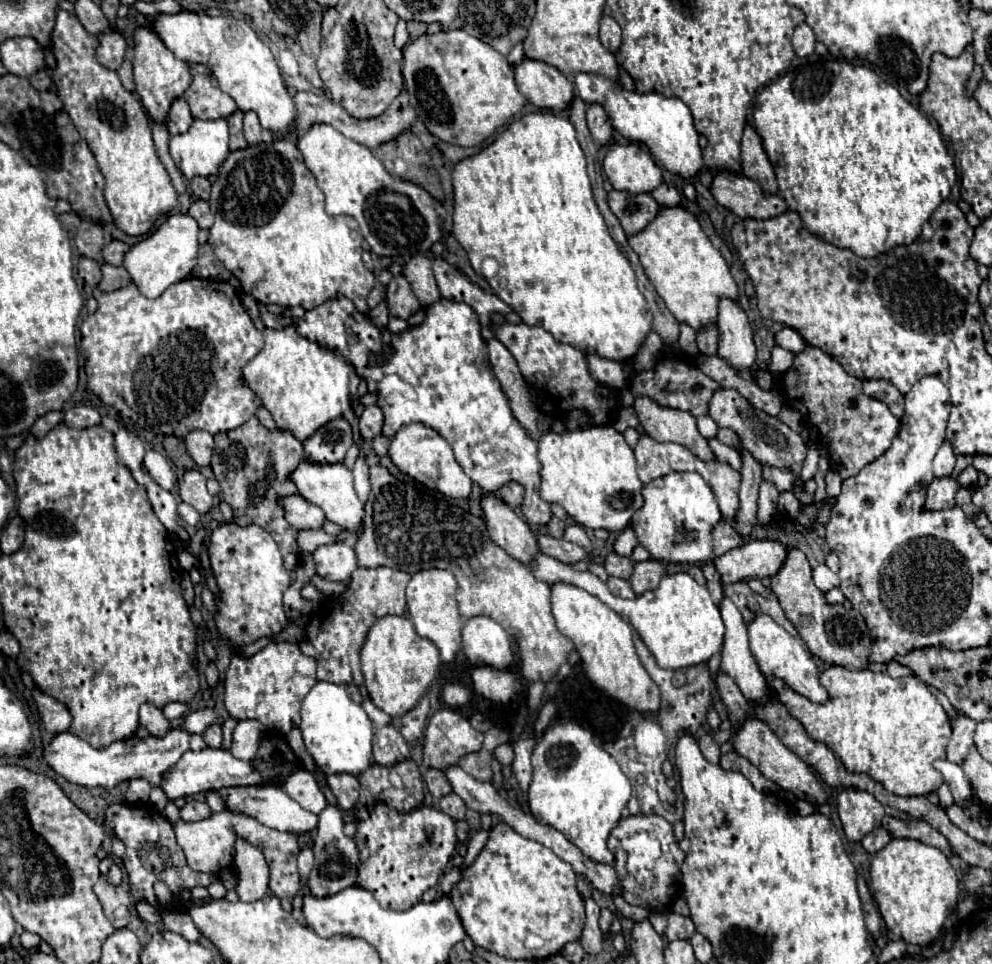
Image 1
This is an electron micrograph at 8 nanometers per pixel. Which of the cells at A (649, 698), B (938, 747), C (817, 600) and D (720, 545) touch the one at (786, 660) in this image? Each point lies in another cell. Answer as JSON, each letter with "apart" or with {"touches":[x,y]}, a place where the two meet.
{"A":"apart","B":{"touches":[804,695]},"C":{"touches":[807,646]},"D":"apart"}

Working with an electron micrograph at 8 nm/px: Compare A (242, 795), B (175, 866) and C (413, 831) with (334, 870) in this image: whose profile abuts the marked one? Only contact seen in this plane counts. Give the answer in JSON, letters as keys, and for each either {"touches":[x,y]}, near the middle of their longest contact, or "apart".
{"A":{"touches":[317,823]},"B":"apart","C":{"touches":[359,859]}}

